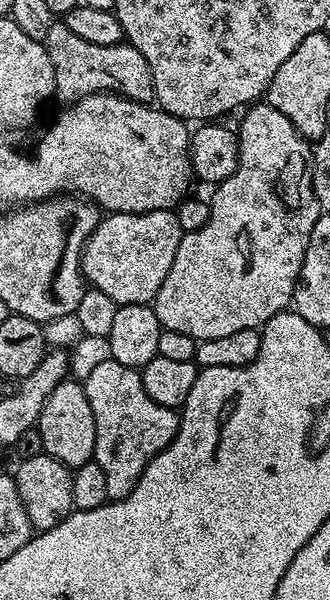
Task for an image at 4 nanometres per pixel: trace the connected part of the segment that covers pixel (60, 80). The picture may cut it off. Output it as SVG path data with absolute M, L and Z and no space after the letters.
M54 22L50 26L50 34L42 41L50 54L50 62L54 66L54 82L56 96L64 102L75 102L87 96L115 94L128 100L148 102L155 97L154 82L150 74L150 66L146 66L146 58L138 54L138 50L127 42L114 46L98 46L94 42L86 42L86 38L78 38L62 22Z

